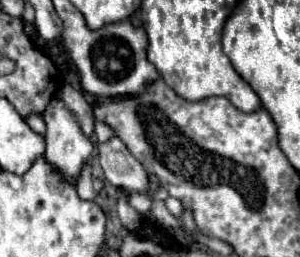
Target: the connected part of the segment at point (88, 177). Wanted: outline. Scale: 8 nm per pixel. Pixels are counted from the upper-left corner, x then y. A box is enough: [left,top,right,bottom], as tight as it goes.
[78,163,96,199]

